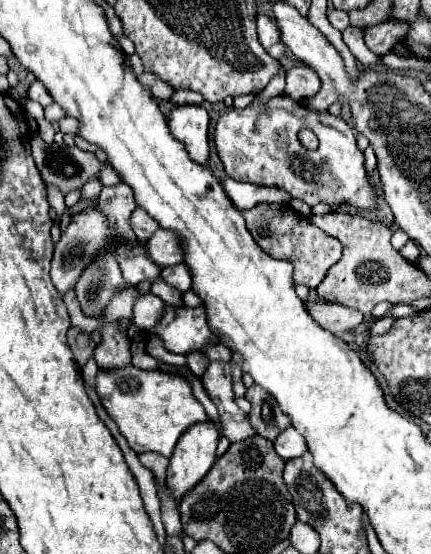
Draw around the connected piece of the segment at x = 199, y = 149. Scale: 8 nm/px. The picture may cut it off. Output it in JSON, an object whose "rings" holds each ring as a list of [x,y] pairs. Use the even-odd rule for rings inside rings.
{"rings":[[[176,105],[168,119],[172,133],[186,143],[188,155],[196,163],[208,161],[208,123],[210,117],[202,105]]]}

